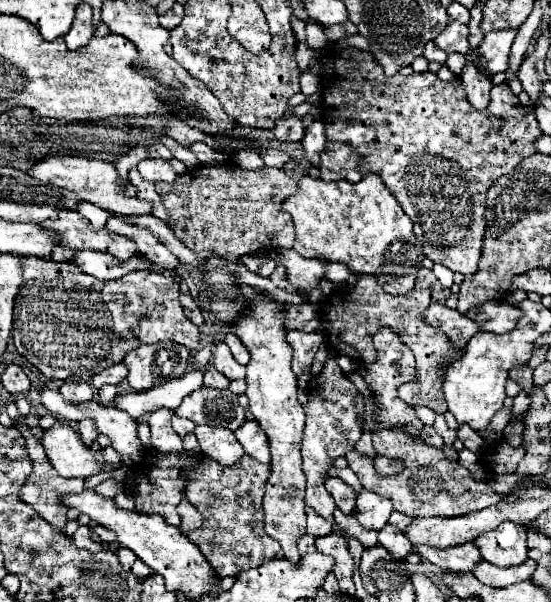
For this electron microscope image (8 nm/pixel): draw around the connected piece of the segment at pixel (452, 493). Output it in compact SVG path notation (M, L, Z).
M373 430L373 446L377 454L383 454L393 460L403 460L403 472L397 476L381 476L377 474L373 460L363 458L355 450L351 450L345 458L349 468L357 474L363 488L381 494L393 502L393 510L403 512L405 516L463 516L469 512L479 512L487 506L497 504L503 494L493 492L487 482L475 482L471 474L459 464L445 460L443 450L435 450L421 442L421 438L411 438L403 432L395 430Z

